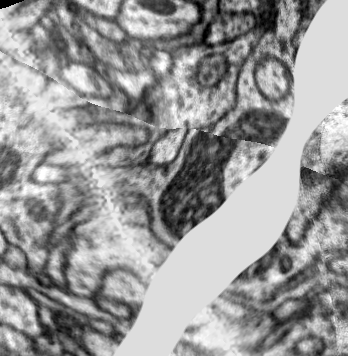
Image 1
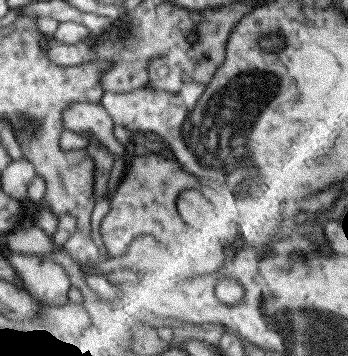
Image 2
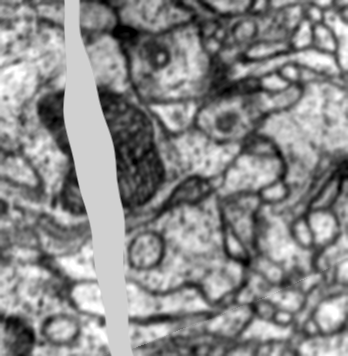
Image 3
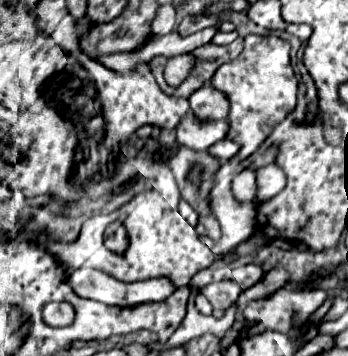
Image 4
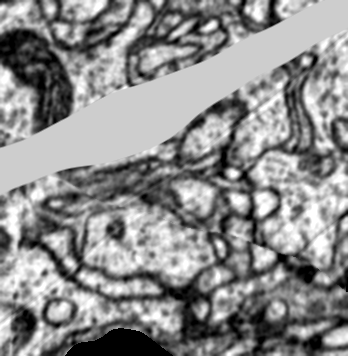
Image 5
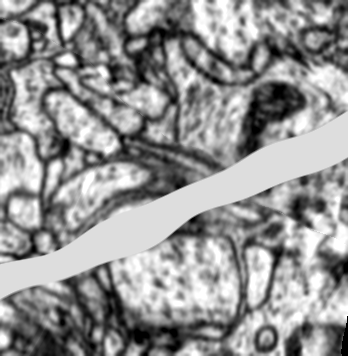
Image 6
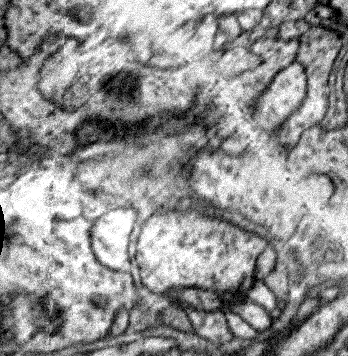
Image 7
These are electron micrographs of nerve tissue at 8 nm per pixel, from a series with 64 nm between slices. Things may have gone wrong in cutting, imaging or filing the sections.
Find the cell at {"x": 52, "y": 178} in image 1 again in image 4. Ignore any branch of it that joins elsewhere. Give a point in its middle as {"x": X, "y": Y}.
{"x": 226, "y": 149}

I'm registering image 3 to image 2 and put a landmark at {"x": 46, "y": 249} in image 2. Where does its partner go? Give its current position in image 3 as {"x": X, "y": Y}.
{"x": 335, "y": 281}

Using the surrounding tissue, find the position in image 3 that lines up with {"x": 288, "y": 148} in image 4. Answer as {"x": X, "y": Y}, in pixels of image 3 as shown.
{"x": 338, "y": 194}

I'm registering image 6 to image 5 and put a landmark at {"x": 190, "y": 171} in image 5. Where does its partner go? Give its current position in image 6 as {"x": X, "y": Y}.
{"x": 100, "y": 162}

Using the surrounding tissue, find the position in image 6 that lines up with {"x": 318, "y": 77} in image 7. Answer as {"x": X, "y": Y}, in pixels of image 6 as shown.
{"x": 25, "y": 93}

